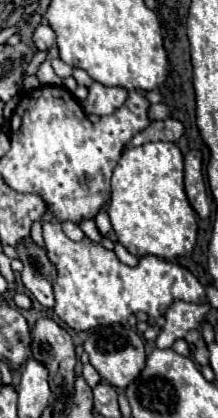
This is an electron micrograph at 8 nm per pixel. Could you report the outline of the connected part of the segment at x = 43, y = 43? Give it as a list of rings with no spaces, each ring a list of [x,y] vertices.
[[[40,24],[32,34],[32,42],[34,42],[34,46],[38,50],[48,50],[48,48],[54,46],[56,36],[54,36],[54,32],[52,32],[52,28],[48,24]]]

